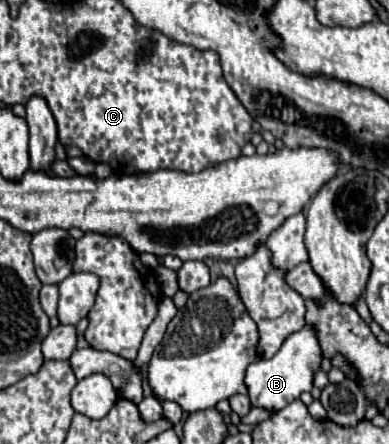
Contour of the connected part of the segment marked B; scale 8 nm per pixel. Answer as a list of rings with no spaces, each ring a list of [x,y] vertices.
[[[306,324],[302,330],[292,332],[272,358],[268,360],[260,358],[248,366],[244,382],[248,386],[252,406],[266,410],[282,410],[284,406],[300,398],[302,392],[310,392],[314,386],[314,374],[316,370],[320,370],[320,362],[322,362],[322,348],[318,342],[316,328],[312,324]]]

